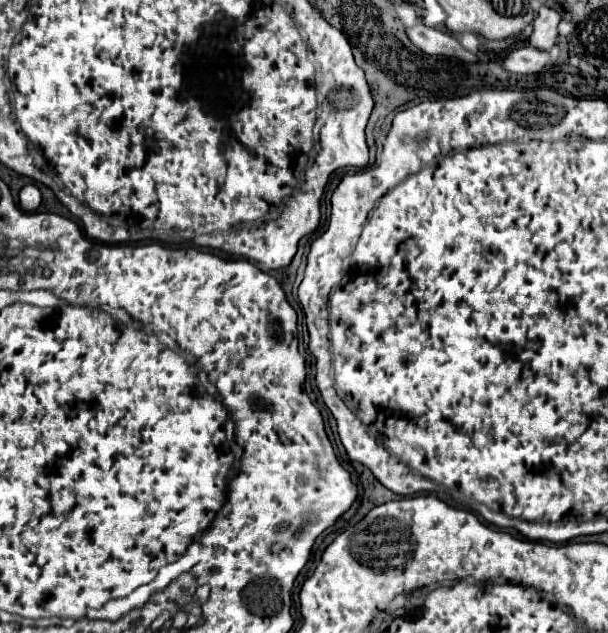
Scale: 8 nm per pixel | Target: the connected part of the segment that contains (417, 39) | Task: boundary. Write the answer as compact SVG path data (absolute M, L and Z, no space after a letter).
M418 23L406 29L406 35L418 49L422 49L428 55L444 55L444 57L456 57L462 61L478 61L478 57L466 51L454 35L438 29L430 29L424 23Z

